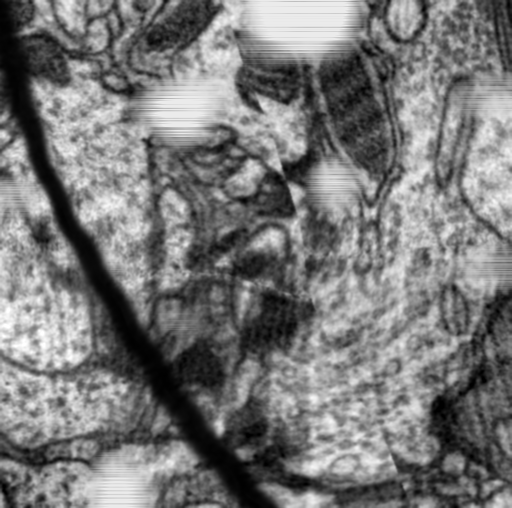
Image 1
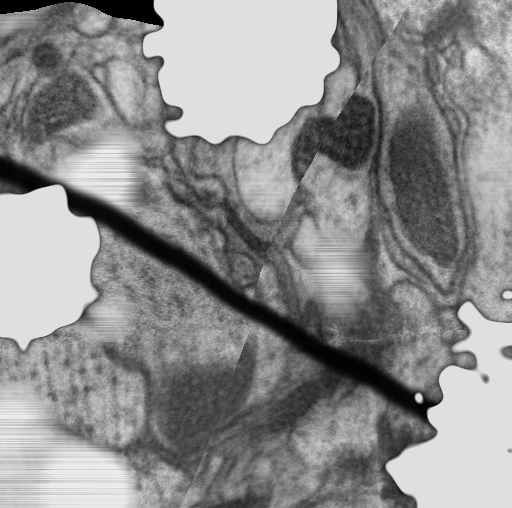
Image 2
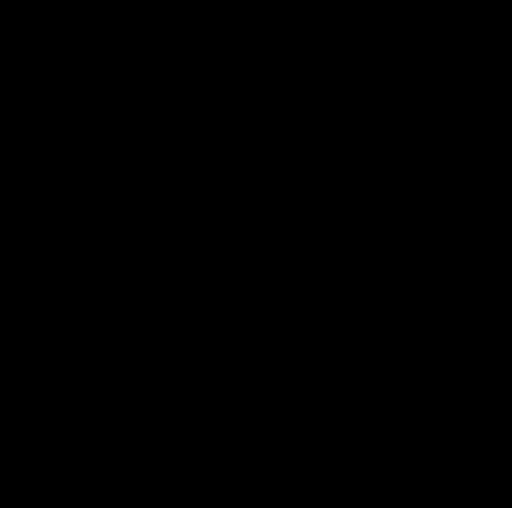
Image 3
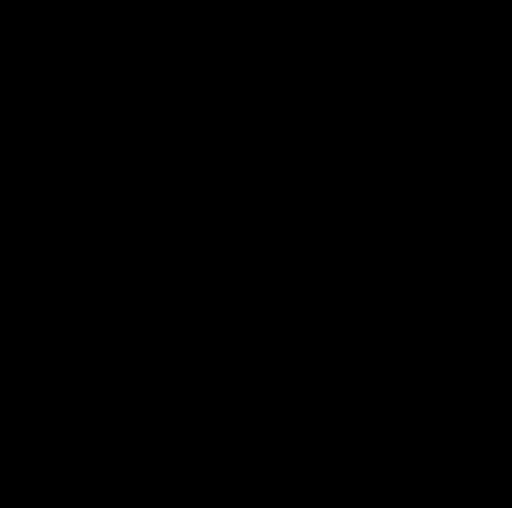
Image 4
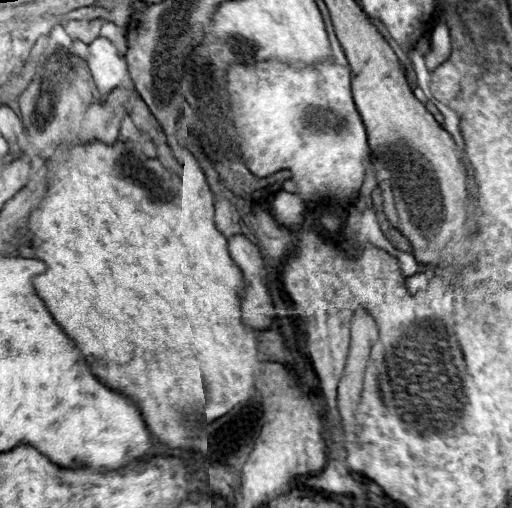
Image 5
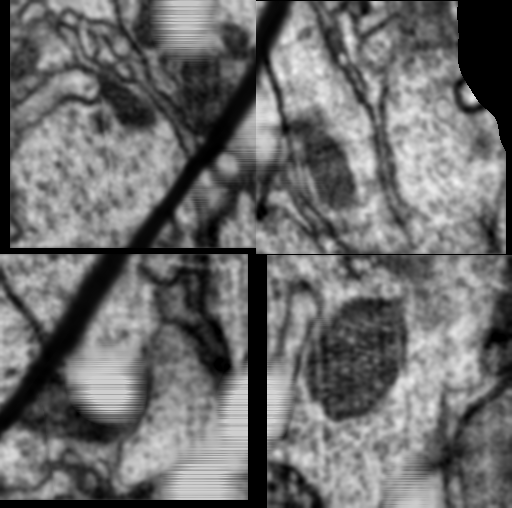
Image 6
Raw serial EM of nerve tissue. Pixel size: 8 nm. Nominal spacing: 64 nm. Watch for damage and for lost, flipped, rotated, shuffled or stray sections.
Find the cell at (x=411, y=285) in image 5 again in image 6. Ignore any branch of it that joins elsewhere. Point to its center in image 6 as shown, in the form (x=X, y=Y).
(x=359, y=264)

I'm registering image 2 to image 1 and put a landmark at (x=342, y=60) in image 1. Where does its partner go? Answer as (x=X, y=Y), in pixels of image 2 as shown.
(x=417, y=115)

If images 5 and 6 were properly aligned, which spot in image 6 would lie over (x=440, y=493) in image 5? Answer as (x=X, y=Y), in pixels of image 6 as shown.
(x=345, y=471)

